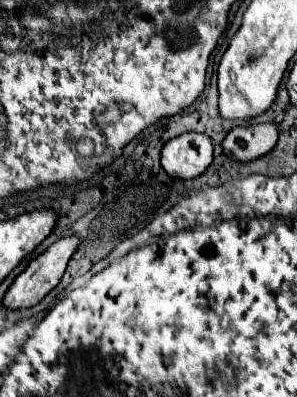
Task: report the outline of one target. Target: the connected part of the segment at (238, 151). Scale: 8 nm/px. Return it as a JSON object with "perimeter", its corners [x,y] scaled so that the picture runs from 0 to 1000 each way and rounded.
{"perimeter":[[[919,307],[818,322],[785,322],[751,353],[751,388],[798,408],[845,408],[892,393],[933,363],[933,317]]]}

